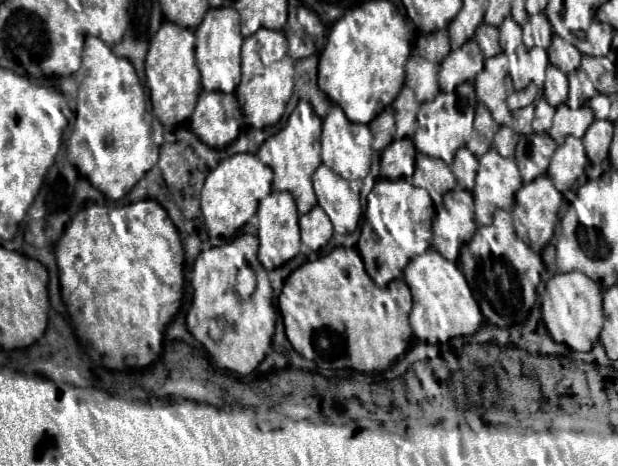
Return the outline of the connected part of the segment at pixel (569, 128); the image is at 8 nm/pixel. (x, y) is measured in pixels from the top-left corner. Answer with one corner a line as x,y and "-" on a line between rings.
565,103
557,107
557,113
553,117
553,127
549,131
549,135
553,137
553,141
557,145
561,145
565,141
565,137
573,135
573,137
583,137
585,131
589,129
589,123
593,123
593,111
585,105
577,111
569,109

